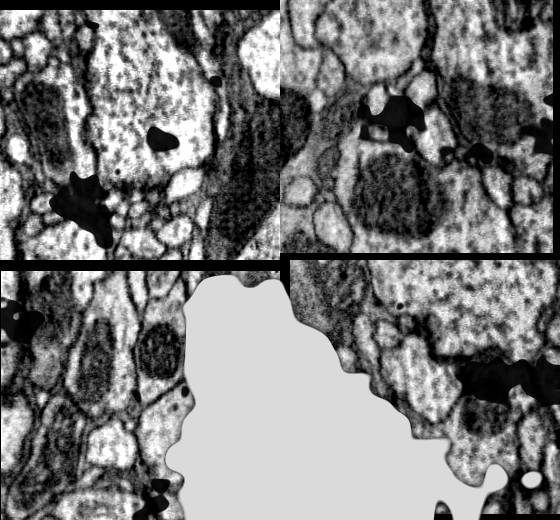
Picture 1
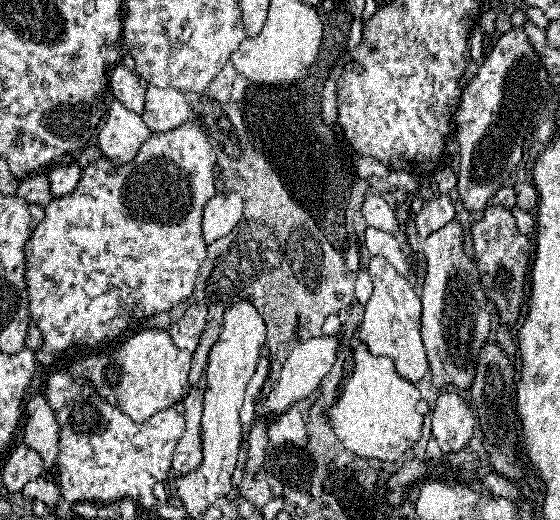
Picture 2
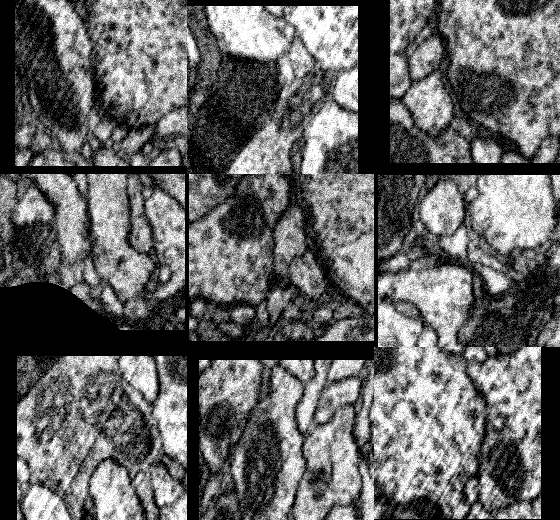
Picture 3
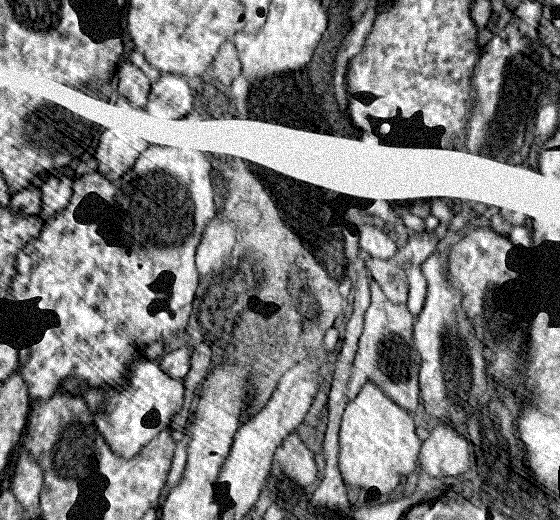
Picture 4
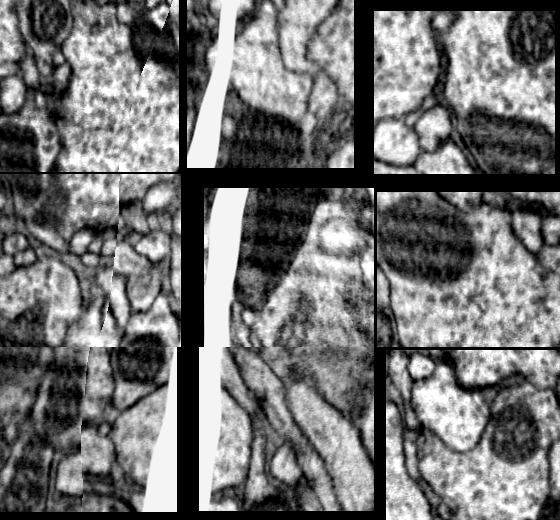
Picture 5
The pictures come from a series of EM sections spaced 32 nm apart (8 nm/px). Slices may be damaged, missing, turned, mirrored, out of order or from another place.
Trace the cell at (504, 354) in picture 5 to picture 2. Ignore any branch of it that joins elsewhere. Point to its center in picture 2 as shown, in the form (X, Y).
(126, 244)

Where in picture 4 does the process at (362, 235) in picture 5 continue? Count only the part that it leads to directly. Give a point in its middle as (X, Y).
(246, 213)

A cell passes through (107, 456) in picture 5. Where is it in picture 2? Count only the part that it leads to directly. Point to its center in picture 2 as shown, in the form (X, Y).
(452, 420)

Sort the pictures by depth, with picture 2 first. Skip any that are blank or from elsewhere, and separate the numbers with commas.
2, 3, 4, 1, 5

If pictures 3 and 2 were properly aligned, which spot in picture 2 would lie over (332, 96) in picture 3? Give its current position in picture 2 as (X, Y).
(189, 118)

